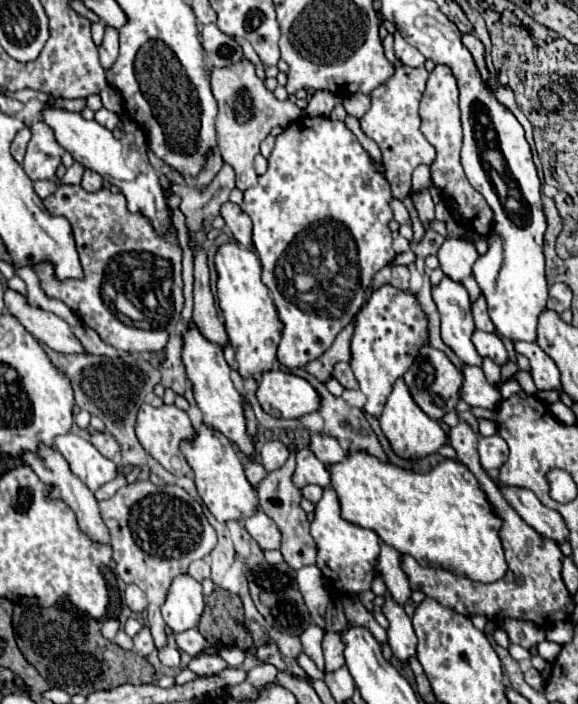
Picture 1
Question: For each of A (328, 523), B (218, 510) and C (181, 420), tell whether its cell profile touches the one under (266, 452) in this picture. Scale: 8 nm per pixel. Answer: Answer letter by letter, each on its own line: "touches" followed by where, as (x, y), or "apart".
A: apart
B: apart
C: apart

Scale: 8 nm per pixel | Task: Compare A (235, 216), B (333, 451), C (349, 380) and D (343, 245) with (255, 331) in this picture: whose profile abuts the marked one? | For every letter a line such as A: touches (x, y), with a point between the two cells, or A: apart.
A: touches (241, 245)
B: apart
C: apart
D: touches (273, 303)

